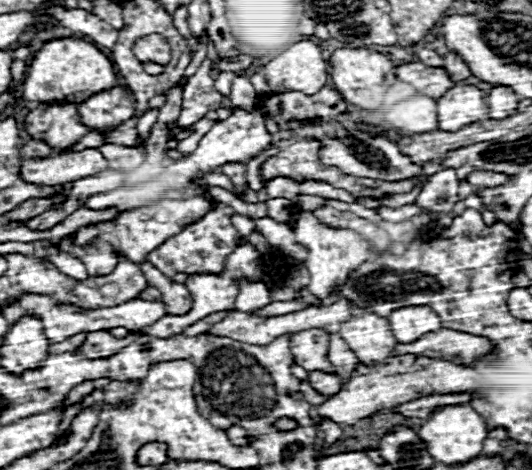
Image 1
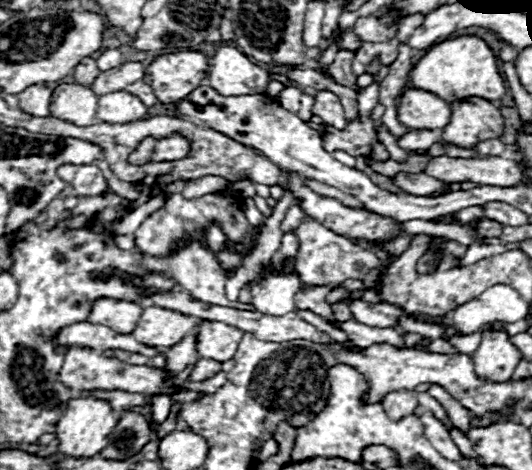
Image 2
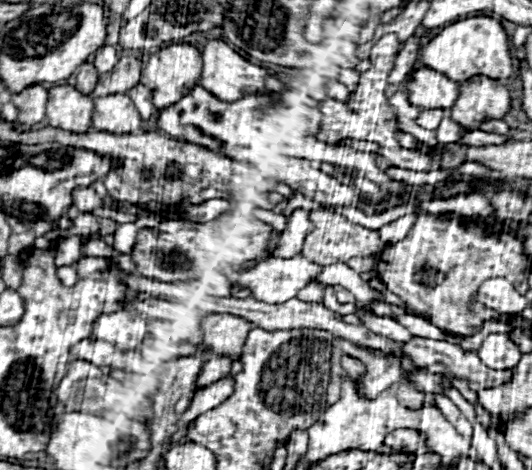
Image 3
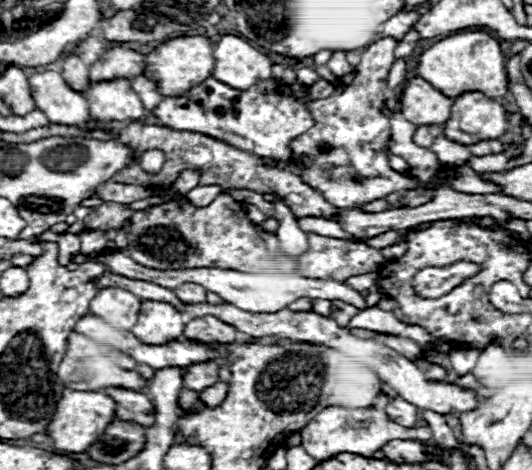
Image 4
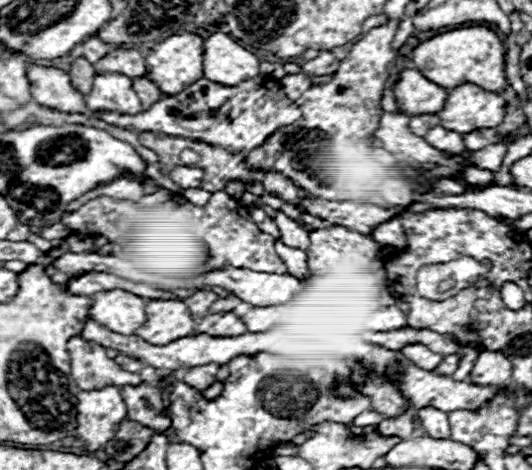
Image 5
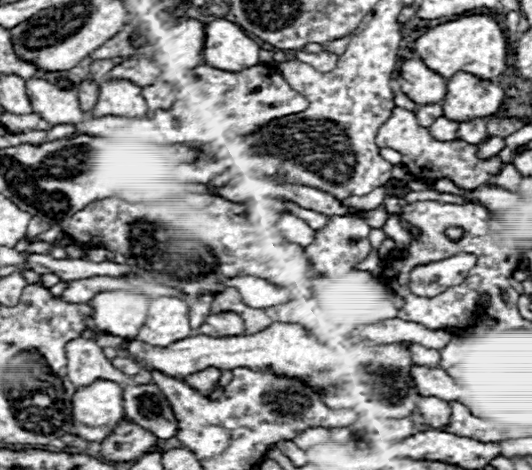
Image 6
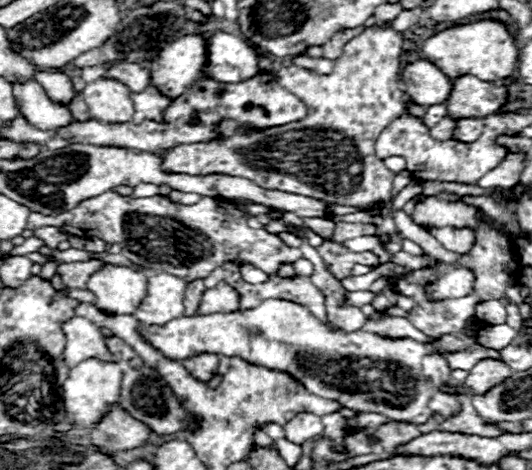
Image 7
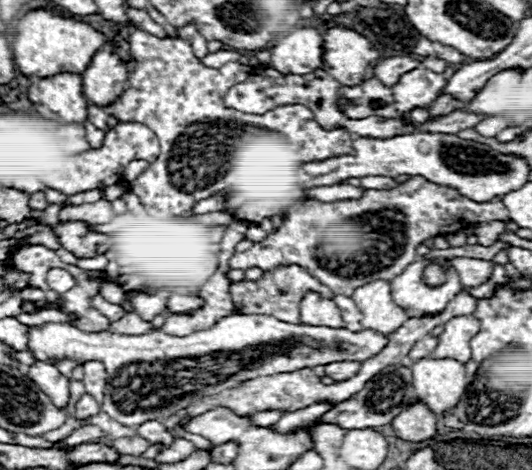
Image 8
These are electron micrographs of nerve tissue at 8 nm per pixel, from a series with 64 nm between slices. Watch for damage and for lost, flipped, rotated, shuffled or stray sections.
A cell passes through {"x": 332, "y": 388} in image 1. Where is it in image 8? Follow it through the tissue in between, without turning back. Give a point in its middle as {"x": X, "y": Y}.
{"x": 341, "y": 370}

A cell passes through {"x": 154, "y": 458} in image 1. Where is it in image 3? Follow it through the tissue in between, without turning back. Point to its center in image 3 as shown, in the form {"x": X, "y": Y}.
{"x": 407, "y": 441}

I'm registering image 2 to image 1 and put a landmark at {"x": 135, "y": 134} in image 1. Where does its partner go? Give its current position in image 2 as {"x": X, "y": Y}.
{"x": 395, "y": 142}

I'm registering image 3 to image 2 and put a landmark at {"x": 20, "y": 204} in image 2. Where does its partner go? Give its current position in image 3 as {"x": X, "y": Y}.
{"x": 19, "y": 223}

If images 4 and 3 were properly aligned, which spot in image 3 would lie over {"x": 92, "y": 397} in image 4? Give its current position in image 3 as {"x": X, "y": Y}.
{"x": 95, "y": 414}

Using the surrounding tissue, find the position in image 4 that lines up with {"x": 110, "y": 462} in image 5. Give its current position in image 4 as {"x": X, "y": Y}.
{"x": 95, "y": 459}

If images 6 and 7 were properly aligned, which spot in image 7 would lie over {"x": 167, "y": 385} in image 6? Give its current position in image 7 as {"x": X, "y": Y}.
{"x": 165, "y": 374}

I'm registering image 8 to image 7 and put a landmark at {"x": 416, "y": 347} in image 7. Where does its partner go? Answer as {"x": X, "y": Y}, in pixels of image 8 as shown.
{"x": 108, "y": 348}

